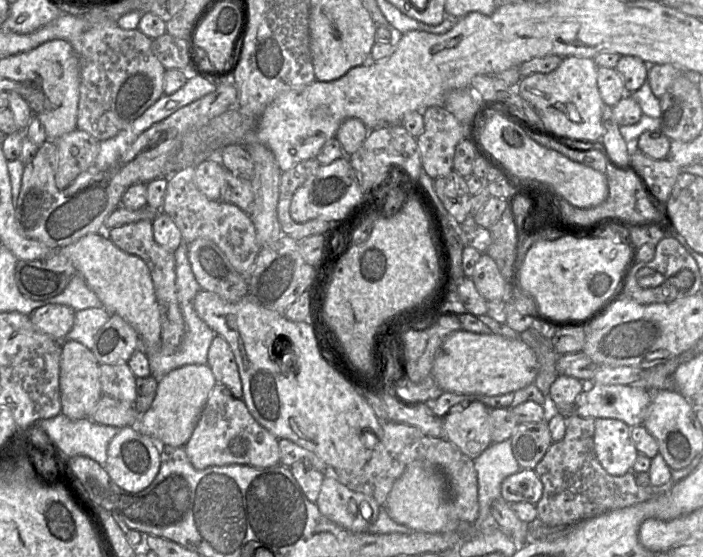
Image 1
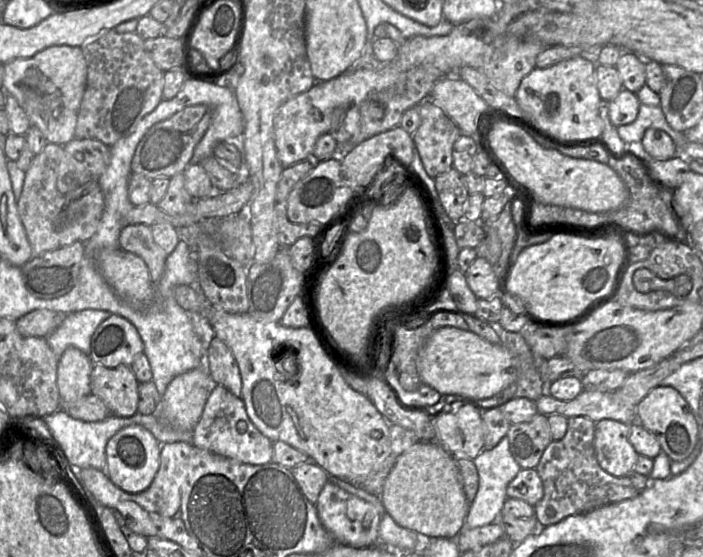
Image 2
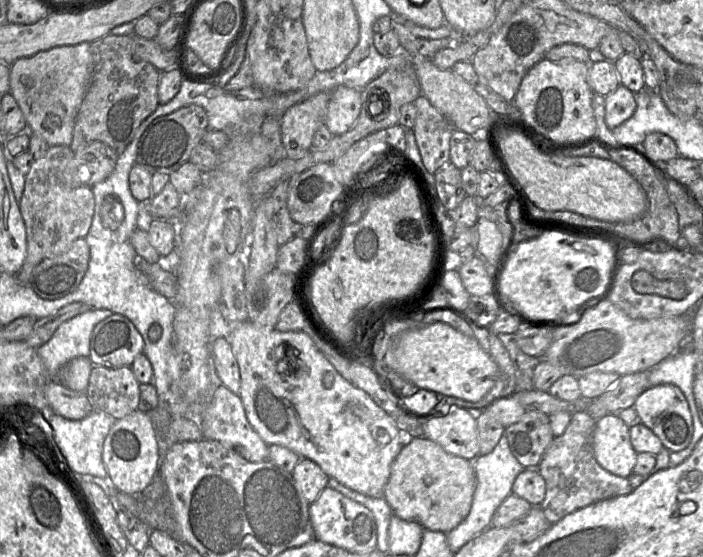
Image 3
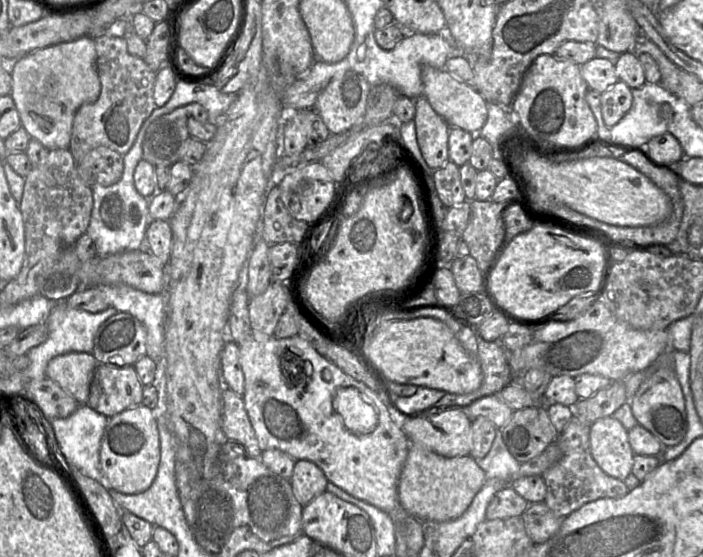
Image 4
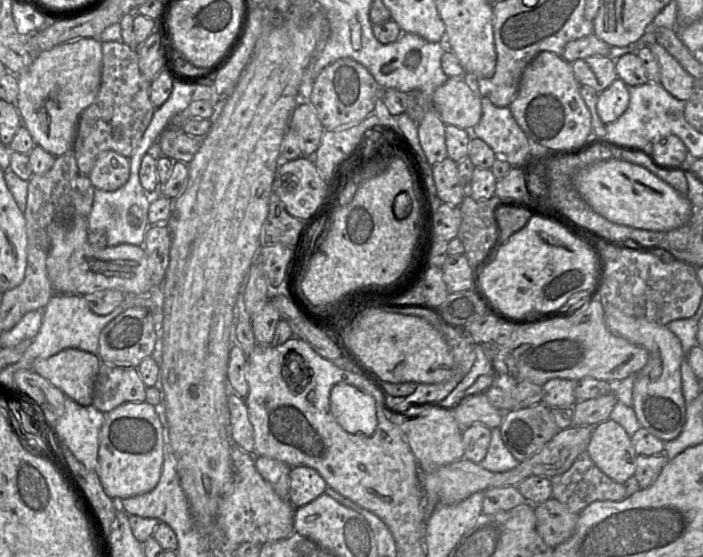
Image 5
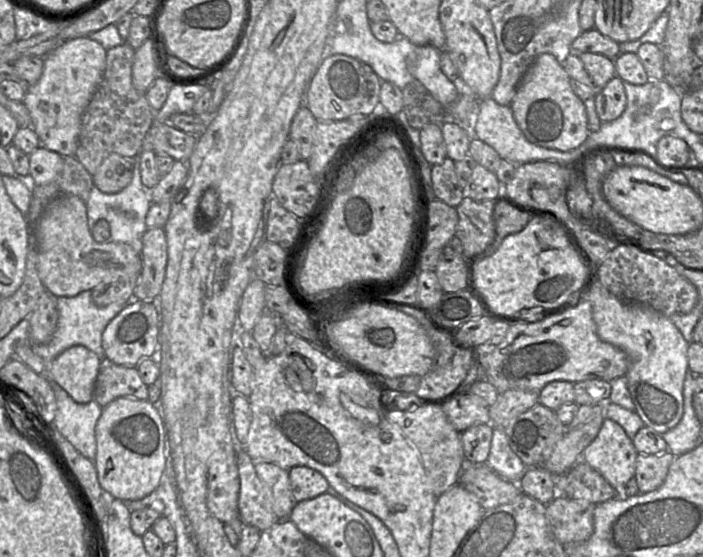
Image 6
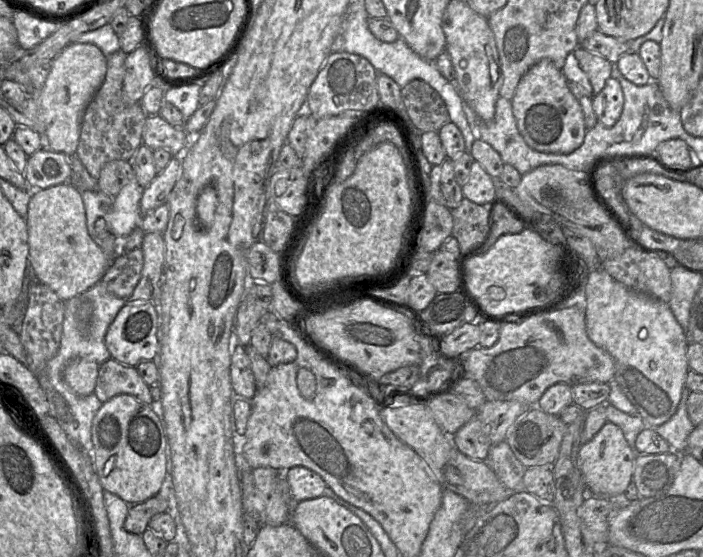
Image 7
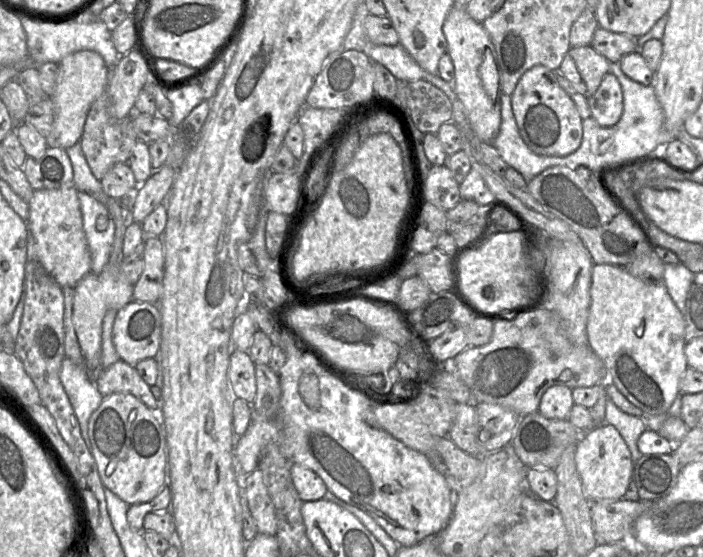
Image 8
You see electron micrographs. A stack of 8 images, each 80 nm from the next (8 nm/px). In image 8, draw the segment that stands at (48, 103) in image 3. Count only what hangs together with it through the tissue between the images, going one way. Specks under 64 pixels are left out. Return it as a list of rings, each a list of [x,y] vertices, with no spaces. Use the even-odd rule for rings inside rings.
[[[82,50],[64,57],[59,63],[58,83],[52,96],[53,130],[56,145],[67,149],[80,141],[88,111],[108,86],[108,66],[103,57],[92,50]]]

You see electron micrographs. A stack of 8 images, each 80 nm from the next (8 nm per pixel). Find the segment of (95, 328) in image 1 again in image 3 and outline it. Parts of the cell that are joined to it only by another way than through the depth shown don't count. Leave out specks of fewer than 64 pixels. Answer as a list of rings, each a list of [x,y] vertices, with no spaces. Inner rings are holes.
[[[90,309],[62,323],[49,341],[36,348],[38,355],[47,369],[48,379],[58,380],[60,370],[70,360],[76,357],[89,357],[90,338],[95,326],[112,314],[113,312],[108,309]]]

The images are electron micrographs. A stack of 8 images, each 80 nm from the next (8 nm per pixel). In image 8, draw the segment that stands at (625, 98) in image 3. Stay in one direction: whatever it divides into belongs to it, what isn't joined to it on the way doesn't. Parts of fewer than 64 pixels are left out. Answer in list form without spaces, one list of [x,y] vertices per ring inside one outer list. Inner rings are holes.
[[[607,73],[596,92],[588,98],[591,117],[602,127],[611,127],[623,112],[622,89],[618,79]]]

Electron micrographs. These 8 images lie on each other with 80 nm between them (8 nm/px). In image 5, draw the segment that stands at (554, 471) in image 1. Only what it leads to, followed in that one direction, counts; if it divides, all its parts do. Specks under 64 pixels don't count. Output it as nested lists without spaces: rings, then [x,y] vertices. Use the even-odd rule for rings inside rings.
[[[586,450],[566,472],[550,480],[552,498],[577,514],[594,501],[622,501],[627,498],[624,485],[605,475]]]

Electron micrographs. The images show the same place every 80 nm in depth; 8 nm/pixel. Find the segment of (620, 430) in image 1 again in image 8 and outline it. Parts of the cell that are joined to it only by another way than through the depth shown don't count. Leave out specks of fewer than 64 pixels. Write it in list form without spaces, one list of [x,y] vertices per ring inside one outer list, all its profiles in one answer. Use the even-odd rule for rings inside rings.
[[[603,423],[583,433],[576,445],[575,462],[588,500],[623,499],[633,479],[635,464],[626,442],[613,425]]]

